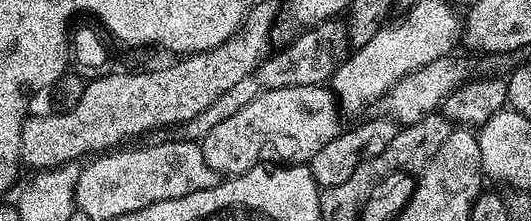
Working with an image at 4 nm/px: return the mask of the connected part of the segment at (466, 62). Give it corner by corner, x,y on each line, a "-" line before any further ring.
451,55
441,57
424,67
415,69
406,77
396,82
395,85
386,92
386,96
381,98
381,112
385,116
393,119
399,126
411,125
420,119
424,119
430,113
437,113
442,108
444,99
456,87
460,87
465,81
472,81
475,77
483,75
494,75
499,71
497,69
509,70
512,63
511,58
506,55
470,55
474,57
458,57

